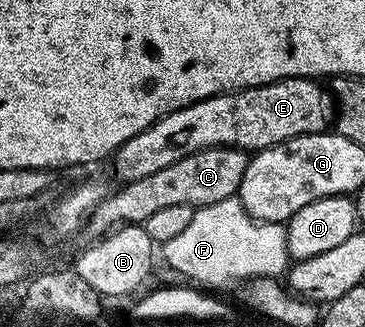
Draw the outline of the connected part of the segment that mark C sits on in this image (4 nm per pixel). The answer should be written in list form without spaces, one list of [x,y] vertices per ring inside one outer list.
[[[210,146],[208,150],[193,152],[177,160],[177,164],[169,164],[169,168],[161,168],[161,172],[141,176],[141,180],[133,180],[101,200],[101,204],[97,204],[95,211],[87,217],[85,234],[87,232],[88,239],[98,240],[118,227],[142,224],[149,220],[149,216],[161,212],[161,208],[173,208],[176,204],[198,208],[234,198],[238,195],[248,161],[248,151],[238,150],[236,146]]]

